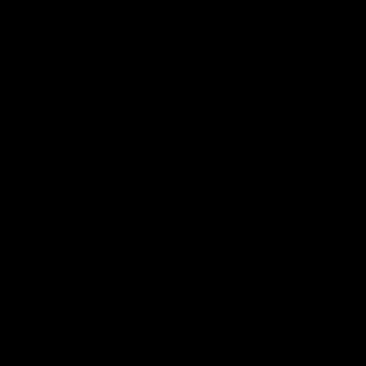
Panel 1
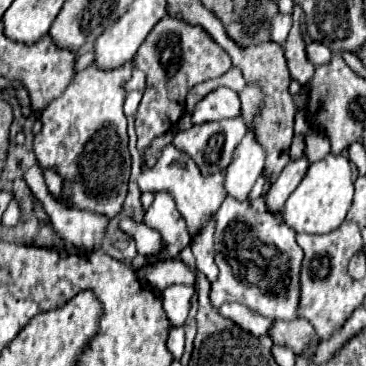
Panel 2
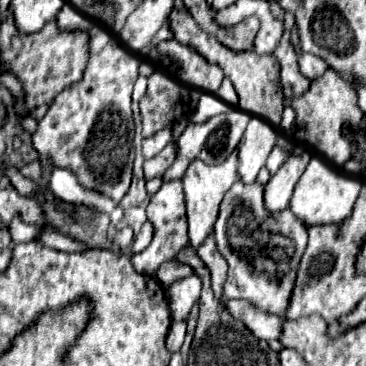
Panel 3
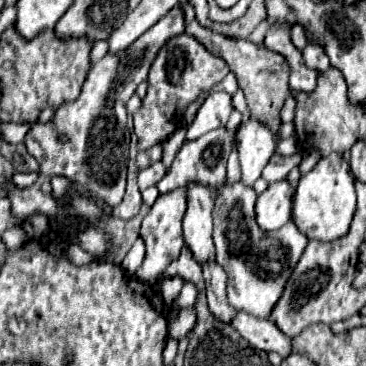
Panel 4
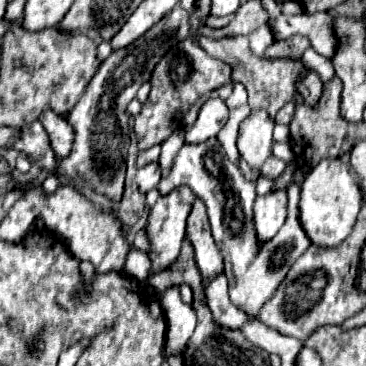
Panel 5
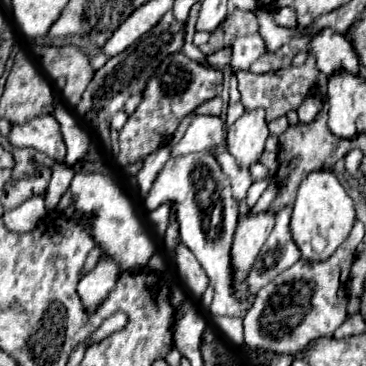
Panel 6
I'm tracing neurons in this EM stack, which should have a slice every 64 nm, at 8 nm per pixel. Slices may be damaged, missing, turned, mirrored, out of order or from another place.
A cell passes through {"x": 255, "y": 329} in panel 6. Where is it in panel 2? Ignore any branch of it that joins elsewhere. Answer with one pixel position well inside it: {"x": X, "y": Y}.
{"x": 328, "y": 296}

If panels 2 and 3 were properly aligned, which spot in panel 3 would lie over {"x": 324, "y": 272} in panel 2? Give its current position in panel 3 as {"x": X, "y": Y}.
{"x": 328, "y": 262}

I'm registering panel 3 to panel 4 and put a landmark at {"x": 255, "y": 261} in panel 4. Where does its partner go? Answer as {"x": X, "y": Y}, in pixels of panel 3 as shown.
{"x": 259, "y": 252}

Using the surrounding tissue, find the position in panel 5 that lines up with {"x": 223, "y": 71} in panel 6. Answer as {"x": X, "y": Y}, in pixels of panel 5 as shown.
{"x": 232, "y": 64}

